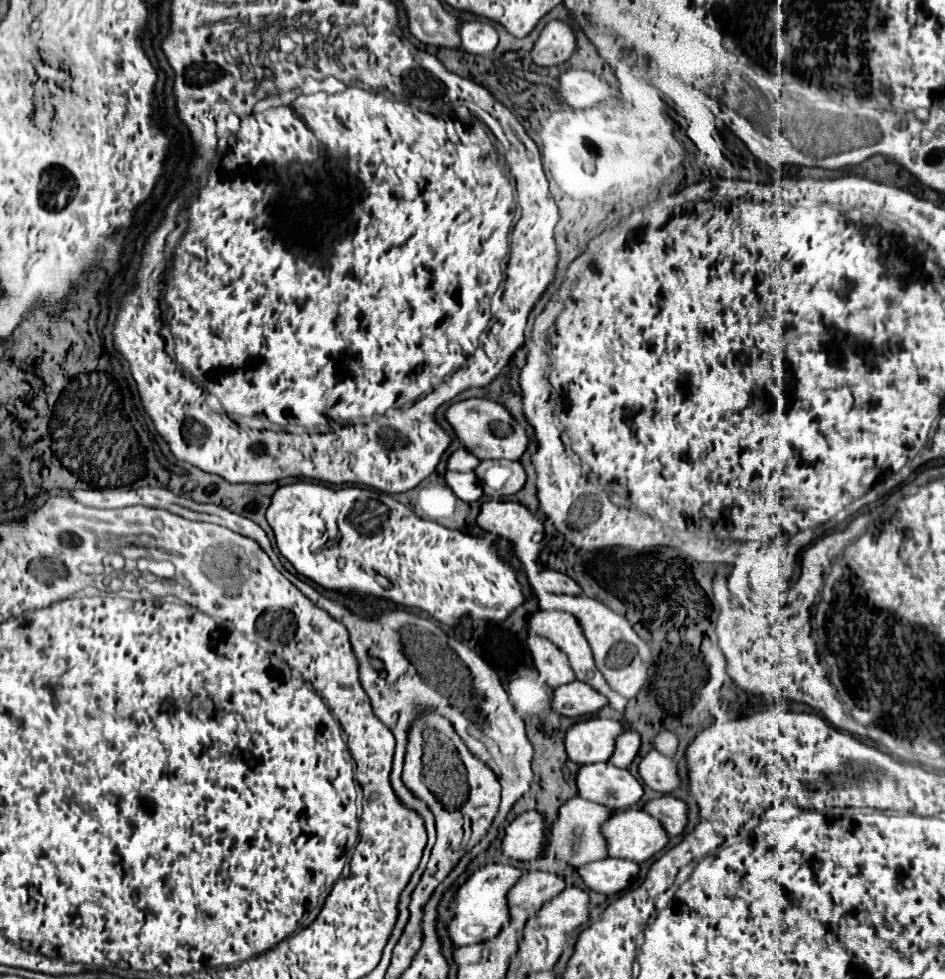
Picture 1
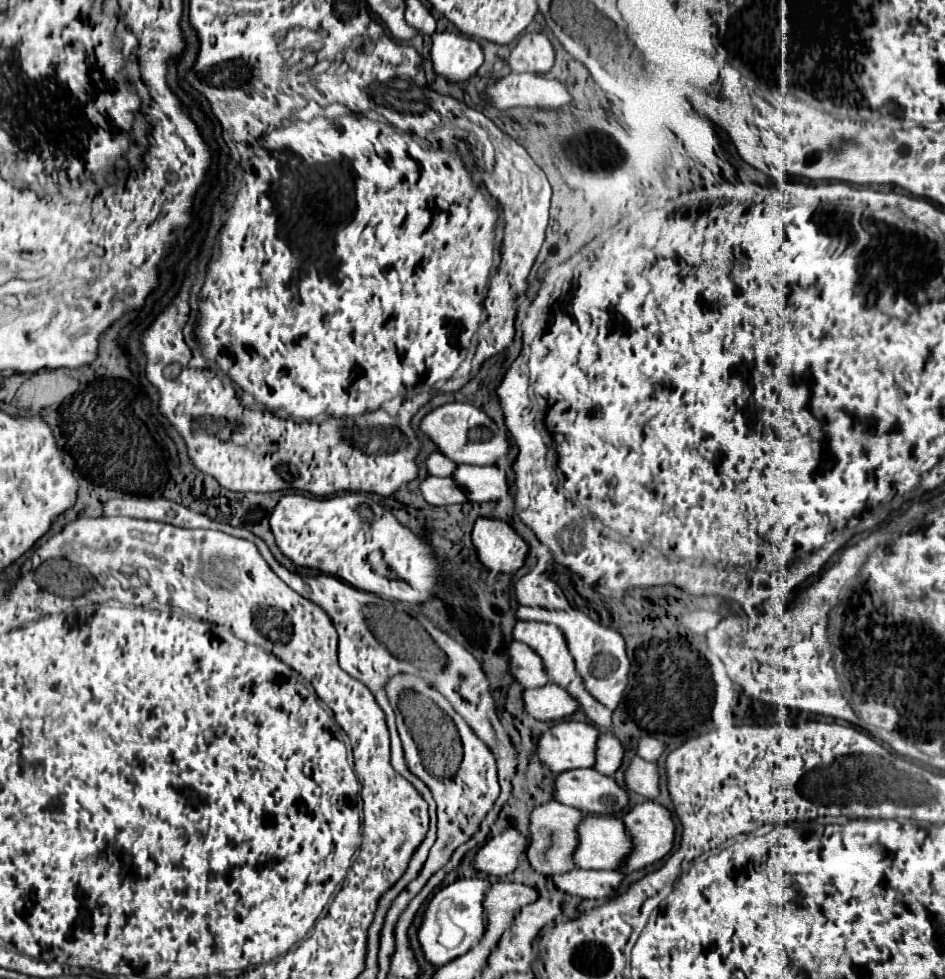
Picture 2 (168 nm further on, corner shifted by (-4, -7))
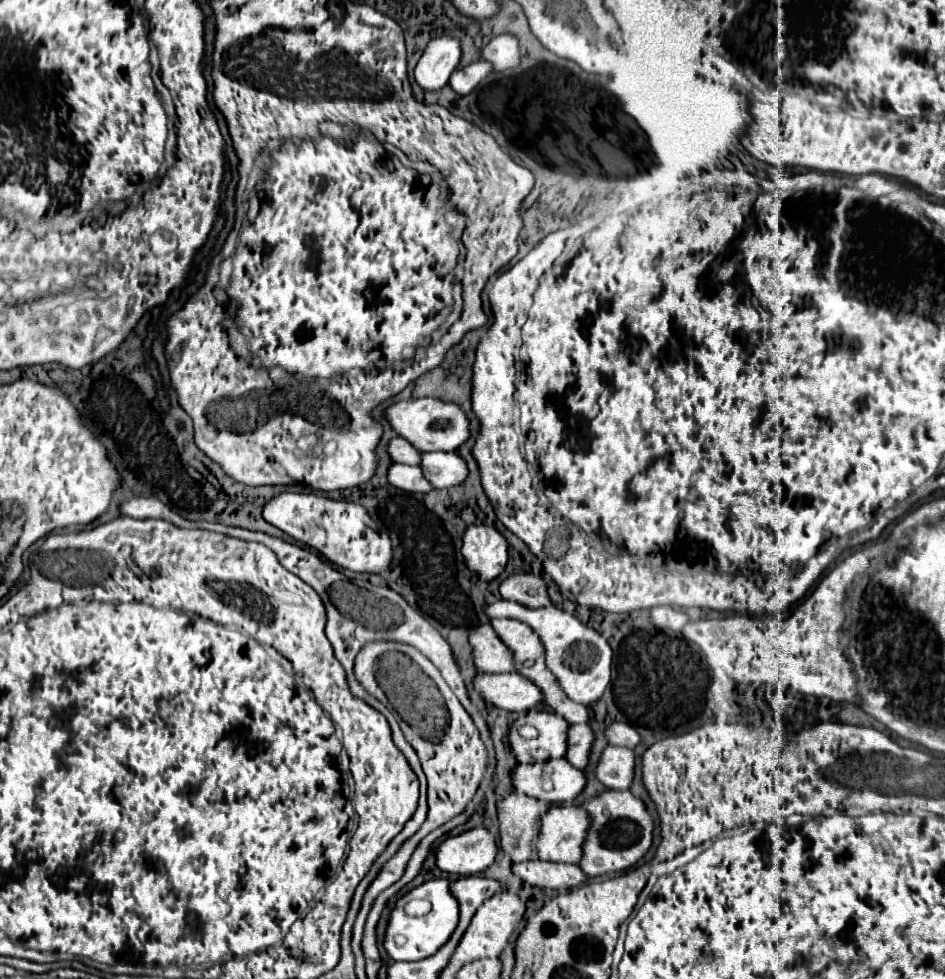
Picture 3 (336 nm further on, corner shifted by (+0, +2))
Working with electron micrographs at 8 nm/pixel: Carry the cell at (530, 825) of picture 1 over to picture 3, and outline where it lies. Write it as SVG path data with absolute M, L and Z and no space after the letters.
M487 828L447 836L437 848L437 866L449 874L473 876L487 870L497 858L495 836Z

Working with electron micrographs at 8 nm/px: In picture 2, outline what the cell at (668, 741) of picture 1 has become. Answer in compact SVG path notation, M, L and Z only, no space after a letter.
M641 737L637 741L637 755L645 761L657 761L663 753L663 743L653 737Z

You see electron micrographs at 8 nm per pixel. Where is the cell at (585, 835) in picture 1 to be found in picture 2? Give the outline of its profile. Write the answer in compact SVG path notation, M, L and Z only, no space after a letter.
M557 801L543 803L533 809L529 817L529 847L527 847L527 859L531 867L541 873L541 875L555 875L555 873L565 873L575 869L573 863L569 863L569 851L573 851L573 827L577 827L577 819L583 819L585 813L577 811L575 807L565 807Z

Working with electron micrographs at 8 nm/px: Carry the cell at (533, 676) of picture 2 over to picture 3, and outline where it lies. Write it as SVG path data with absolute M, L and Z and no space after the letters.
M489 624L479 626L469 640L473 646L473 662L481 672L487 672L487 674L515 672L513 652L507 650L505 642L497 638L495 630Z

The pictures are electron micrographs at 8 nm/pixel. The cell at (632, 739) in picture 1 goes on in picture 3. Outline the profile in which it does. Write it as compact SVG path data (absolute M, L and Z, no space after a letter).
M573 724L569 728L569 750L565 754L567 762L571 762L575 768L585 770L589 764L593 742L595 742L595 732L589 724Z

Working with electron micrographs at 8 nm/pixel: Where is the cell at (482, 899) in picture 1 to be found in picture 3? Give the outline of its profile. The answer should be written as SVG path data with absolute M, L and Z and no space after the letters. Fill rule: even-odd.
M437 878L437 880L429 880L421 886L417 886L415 890L411 890L409 894L405 894L395 910L391 912L391 920L389 920L389 928L387 928L387 936L385 936L385 948L389 952L389 956L393 960L423 960L433 956L453 934L453 930L457 928L457 918L459 918L459 906L457 906L457 898L453 898L453 890L449 890L449 886L453 884L453 880L449 878ZM413 898L425 898L433 904L431 912L425 916L409 916L405 914L405 904Z

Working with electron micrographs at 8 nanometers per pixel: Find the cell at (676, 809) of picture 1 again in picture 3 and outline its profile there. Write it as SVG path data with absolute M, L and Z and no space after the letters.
M607 790L601 796L589 800L585 804L585 810L591 816L591 828L587 834L587 840L583 844L583 860L581 868L591 876L621 872L637 864L645 852L653 844L653 818L645 806L645 802L637 796L633 796L629 790L617 792Z

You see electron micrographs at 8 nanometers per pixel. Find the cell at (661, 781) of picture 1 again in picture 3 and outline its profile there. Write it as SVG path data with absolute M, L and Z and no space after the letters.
M607 746L597 766L597 778L611 790L629 790L635 778L635 752L621 746Z

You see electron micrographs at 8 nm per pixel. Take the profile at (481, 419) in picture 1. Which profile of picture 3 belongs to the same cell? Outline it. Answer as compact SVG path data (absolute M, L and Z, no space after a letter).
M419 398L419 400L397 402L387 410L387 420L399 432L401 438L409 440L421 452L433 452L433 450L455 452L461 444L465 444L471 438L471 422L461 410L461 406L439 398Z

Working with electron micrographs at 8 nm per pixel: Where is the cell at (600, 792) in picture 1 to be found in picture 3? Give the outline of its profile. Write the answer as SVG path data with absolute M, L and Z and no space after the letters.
M549 760L549 762L541 762L541 764L519 764L513 770L513 786L515 790L531 796L531 798L539 798L545 802L569 802L575 800L587 786L587 776L583 770L571 766L567 760Z

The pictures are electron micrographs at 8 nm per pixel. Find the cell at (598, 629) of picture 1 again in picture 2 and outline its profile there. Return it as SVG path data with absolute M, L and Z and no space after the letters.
M517 607L517 619L519 621L543 621L543 623L555 625L565 635L567 649L575 661L575 669L577 669L579 677L583 679L587 693L611 711L619 705L623 691L627 687L627 675L629 675L631 663L625 653L625 641L615 629L595 623L593 619L589 619L585 613L581 613L577 609L549 611L549 609L541 609L541 607Z

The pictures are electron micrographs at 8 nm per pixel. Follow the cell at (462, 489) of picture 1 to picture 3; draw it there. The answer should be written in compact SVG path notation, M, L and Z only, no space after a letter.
M393 464L389 468L389 482L405 492L429 492L433 486L423 476L423 470L419 466L407 466L407 464Z

